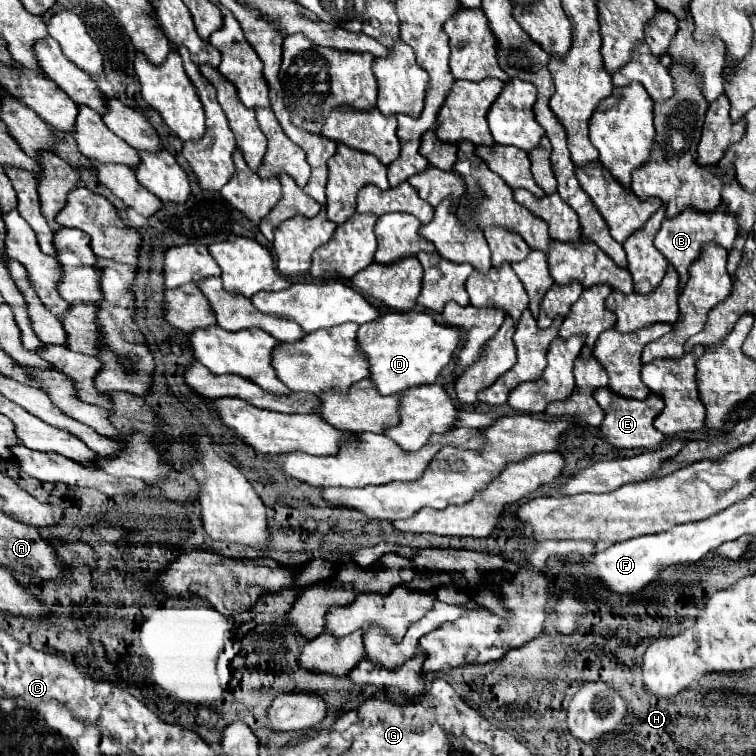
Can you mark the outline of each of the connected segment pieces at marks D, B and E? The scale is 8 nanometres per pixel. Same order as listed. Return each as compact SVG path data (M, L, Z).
M412 311L412 313L386 313L374 323L364 323L358 329L358 349L366 355L370 363L370 381L374 383L374 389L380 395L398 395L406 387L416 387L424 383L434 383L442 367L446 367L456 351L456 345L460 341L460 331L454 327L442 327L434 323L434 319L422 311Z
M720 205L718 211L712 211L712 213L698 213L694 209L686 209L680 215L676 215L674 219L662 221L658 235L654 237L654 245L666 257L666 261L678 271L678 275L680 275L678 289L682 291L688 283L688 267L702 255L704 243L716 243L722 249L730 251L736 235L738 235L738 223L734 223L734 219L730 219L730 215L726 215L724 205Z
M602 387L594 391L594 399L598 405L604 409L606 417L602 421L602 437L606 443L618 449L634 449L634 447L644 447L644 449L654 449L664 441L664 435L654 429L654 417L658 411L662 411L662 399L654 393L650 393L644 401L632 401L632 399L622 399L614 393L610 393L608 387Z

